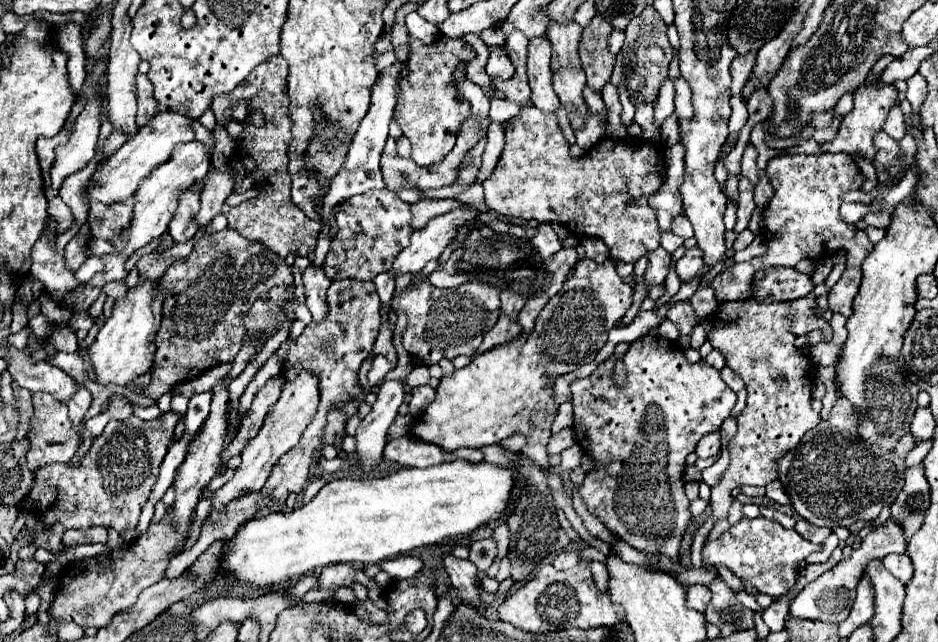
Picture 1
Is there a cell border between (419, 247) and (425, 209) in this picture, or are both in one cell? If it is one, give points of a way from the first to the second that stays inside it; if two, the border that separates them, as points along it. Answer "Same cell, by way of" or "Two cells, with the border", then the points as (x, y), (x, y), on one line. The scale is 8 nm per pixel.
Two cells, with the border (414, 230), (422, 230), (436, 216), (443, 216), (448, 214), (448, 212), (452, 212), (452, 210), (467, 208), (469, 205)

